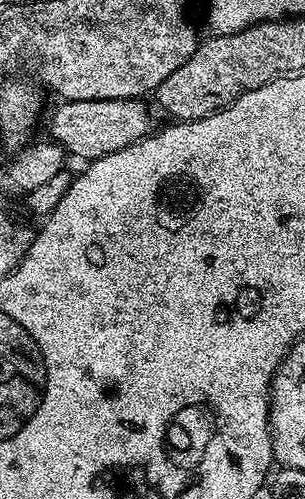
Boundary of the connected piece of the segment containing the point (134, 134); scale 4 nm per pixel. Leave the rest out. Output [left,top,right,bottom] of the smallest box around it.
[50,99,152,162]

